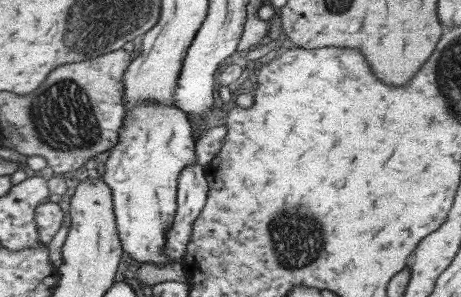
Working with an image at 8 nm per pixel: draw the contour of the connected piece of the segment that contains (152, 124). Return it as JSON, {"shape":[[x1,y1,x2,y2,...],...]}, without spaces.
{"shape":[[138,103,125,113,123,126,118,134,118,143,110,151,103,178,112,190,113,211,125,257,132,257,145,264,175,263,163,253,163,247,165,235,176,217,179,175,183,169,197,161,194,139,191,123,179,108,174,109,168,105,154,105,154,103]]}

